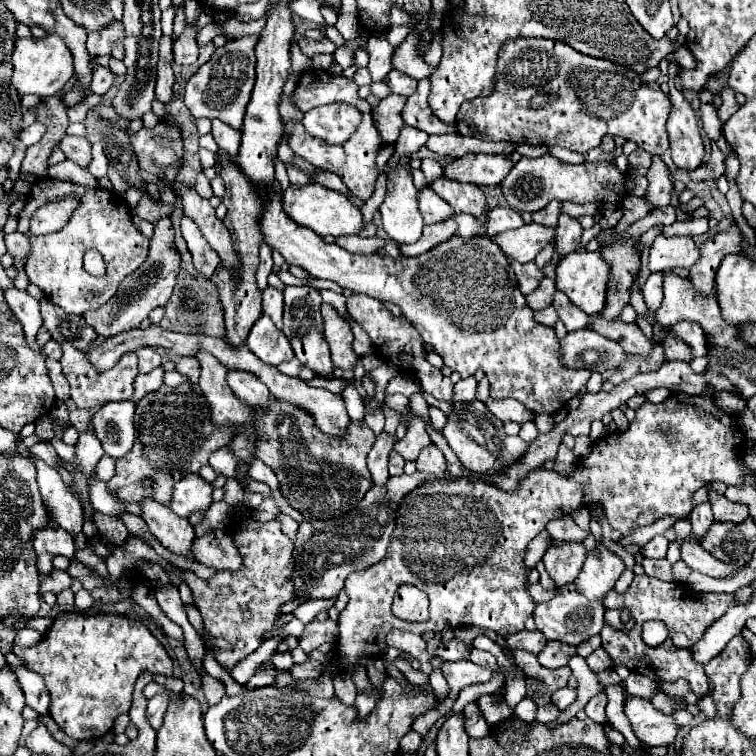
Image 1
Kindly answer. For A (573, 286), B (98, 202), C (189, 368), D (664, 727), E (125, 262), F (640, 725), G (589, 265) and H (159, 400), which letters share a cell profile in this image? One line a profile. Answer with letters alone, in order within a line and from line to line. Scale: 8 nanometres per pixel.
A G
B E
C
D F
H

